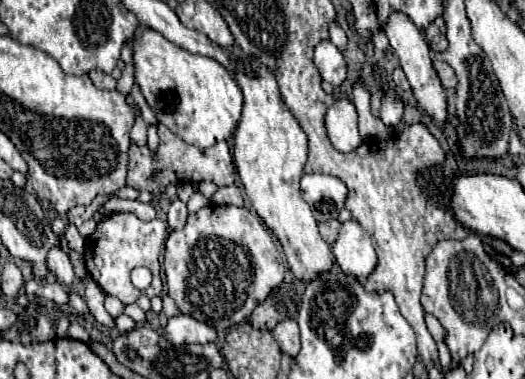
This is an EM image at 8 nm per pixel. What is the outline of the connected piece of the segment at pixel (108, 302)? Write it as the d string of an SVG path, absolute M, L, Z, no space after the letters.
M107 295L107 297L105 297L105 309L107 309L107 313L109 313L111 317L117 317L117 315L121 315L121 313L123 313L125 305L123 305L117 297Z

